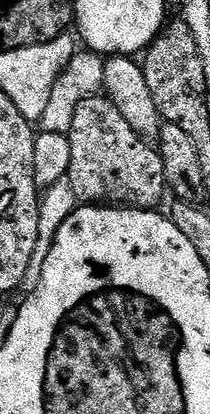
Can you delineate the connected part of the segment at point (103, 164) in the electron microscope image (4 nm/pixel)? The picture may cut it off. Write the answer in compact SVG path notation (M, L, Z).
M98 95L86 97L83 103L75 111L71 119L71 127L67 131L71 143L71 167L69 168L69 186L75 191L78 202L104 203L109 207L132 207L135 209L152 210L161 201L161 196L166 196L165 172L163 171L163 159L156 148L153 149L146 138L139 136L119 115L119 107L111 103L108 97Z

